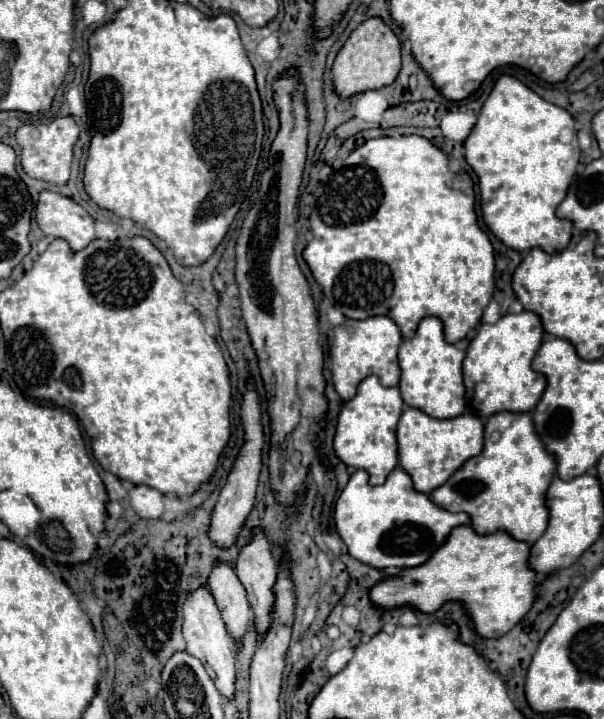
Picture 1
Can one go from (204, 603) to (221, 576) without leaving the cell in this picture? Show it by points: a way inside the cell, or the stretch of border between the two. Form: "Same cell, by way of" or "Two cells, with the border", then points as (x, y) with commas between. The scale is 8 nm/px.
Two cells, with the border (208, 587), (211, 594), (213, 594), (213, 598), (215, 598), (217, 608), (221, 611), (227, 634), (229, 634), (232, 643), (236, 647)

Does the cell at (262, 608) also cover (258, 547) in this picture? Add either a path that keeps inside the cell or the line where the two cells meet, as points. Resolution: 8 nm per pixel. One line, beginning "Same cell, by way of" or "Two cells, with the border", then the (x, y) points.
Same cell, by way of (256, 567)

